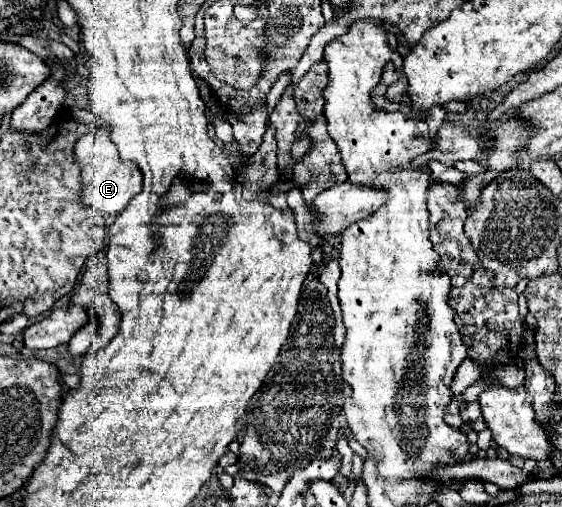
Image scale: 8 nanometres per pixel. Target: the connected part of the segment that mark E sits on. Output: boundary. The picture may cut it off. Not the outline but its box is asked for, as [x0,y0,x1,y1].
[75,125,141,215]

